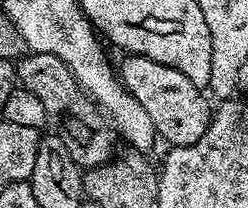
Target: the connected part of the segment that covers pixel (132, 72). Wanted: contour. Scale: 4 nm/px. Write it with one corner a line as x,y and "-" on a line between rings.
126,54
123,59
122,70
120,66
122,84
140,103
140,108
144,108
144,112
152,116
157,137
161,141
163,138
170,146
196,144
196,140
200,140
200,136
204,136
204,132
210,126
211,99
200,87
192,84
192,80
184,76
184,72
176,72
176,68
168,68
156,60
148,60
148,56
139,54

